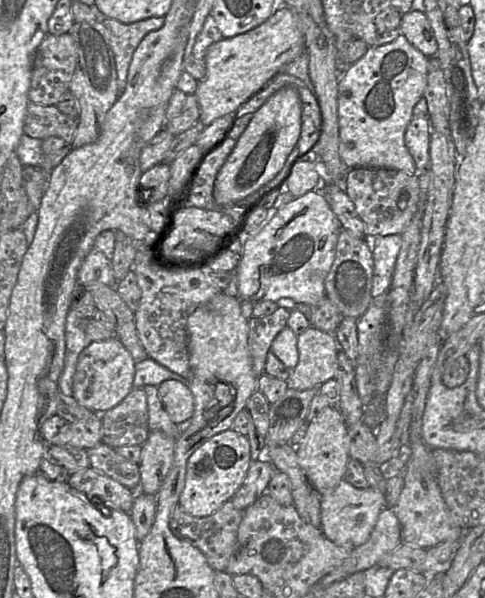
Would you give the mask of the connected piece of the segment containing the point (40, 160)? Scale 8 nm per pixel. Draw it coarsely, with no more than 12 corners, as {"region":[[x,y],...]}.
{"region":[[23,134],[16,152],[23,167],[51,173],[72,149],[45,154],[42,140]]}

